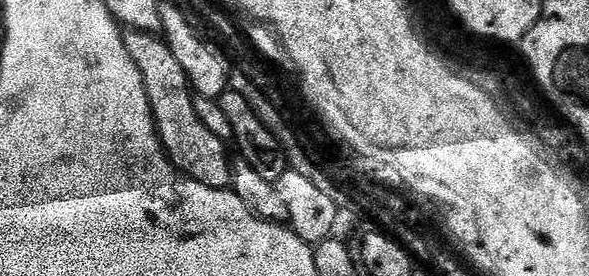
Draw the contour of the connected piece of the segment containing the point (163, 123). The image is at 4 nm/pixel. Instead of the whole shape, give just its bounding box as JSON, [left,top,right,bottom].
[124,30,232,190]

